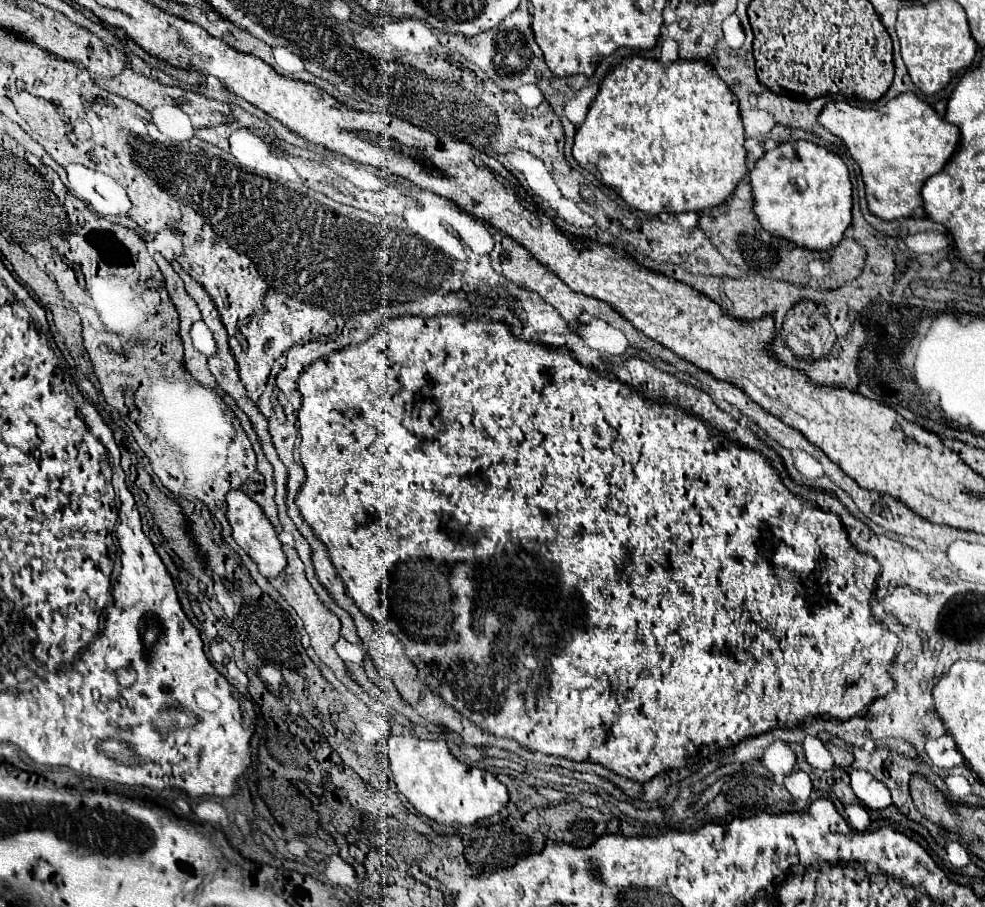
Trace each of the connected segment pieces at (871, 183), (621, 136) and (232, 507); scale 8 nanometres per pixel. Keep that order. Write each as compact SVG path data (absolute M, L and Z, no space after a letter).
M905 92L881 108L829 102L819 114L819 124L841 138L859 164L869 210L881 220L911 216L911 212L921 206L921 186L945 168L959 144L957 126L937 116L937 112L913 92Z
M639 56L625 58L601 82L585 122L577 128L573 156L605 188L645 214L701 212L725 202L747 174L745 134L737 96L705 60L677 60L667 66Z
M231 490L227 494L227 520L233 528L233 540L251 556L251 560L257 564L259 572L267 580L281 574L281 570L285 568L285 554L281 550L277 532L273 530L271 522L265 518L263 510L249 496L245 496L241 490Z

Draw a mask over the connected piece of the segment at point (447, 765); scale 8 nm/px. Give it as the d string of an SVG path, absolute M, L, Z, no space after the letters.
M411 734L403 736L389 736L389 764L393 770L393 780L399 792L413 804L413 808L449 828L467 828L475 822L491 818L503 806L509 804L507 786L503 786L497 778L489 772L471 768L459 760L455 760L445 742L433 740L419 740Z

